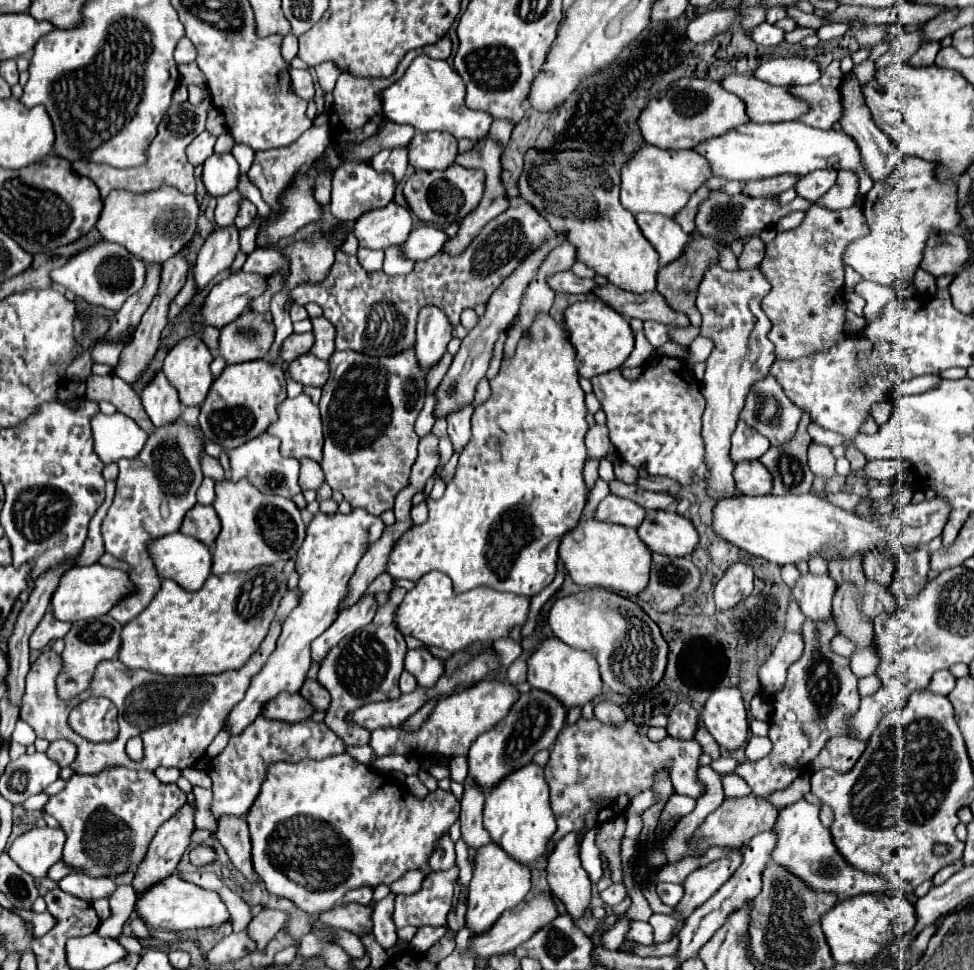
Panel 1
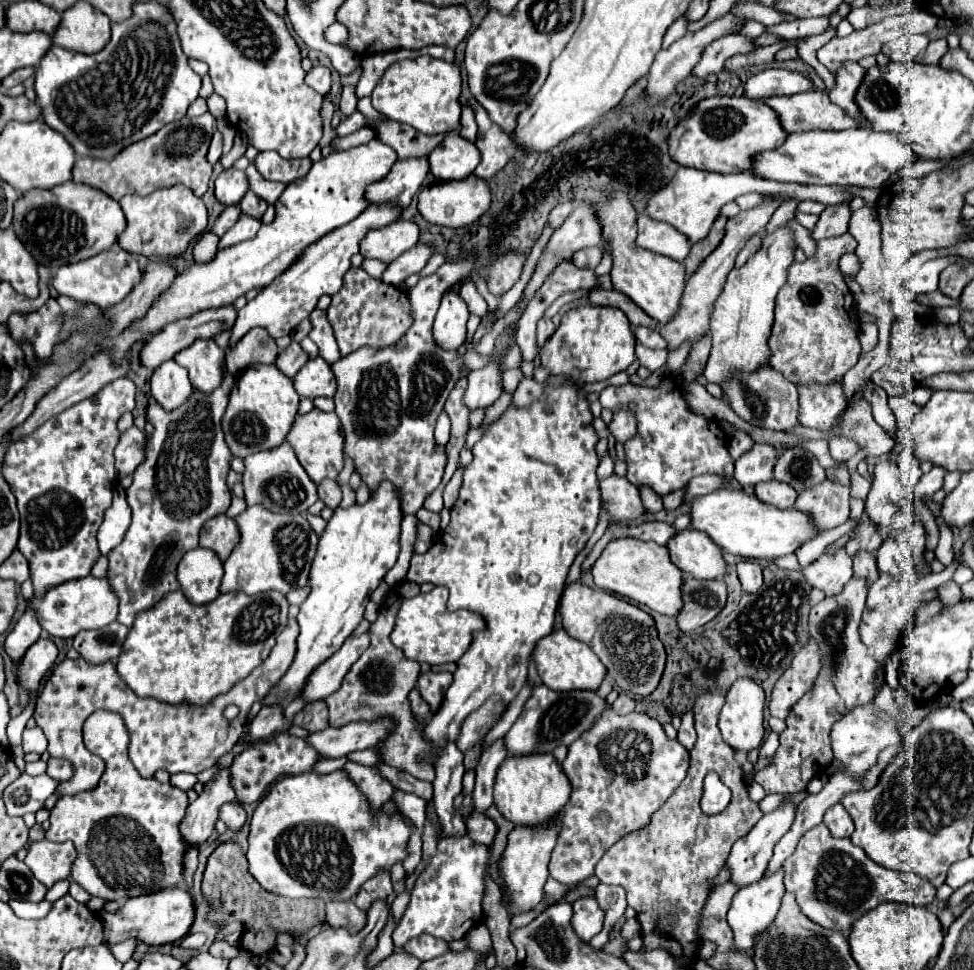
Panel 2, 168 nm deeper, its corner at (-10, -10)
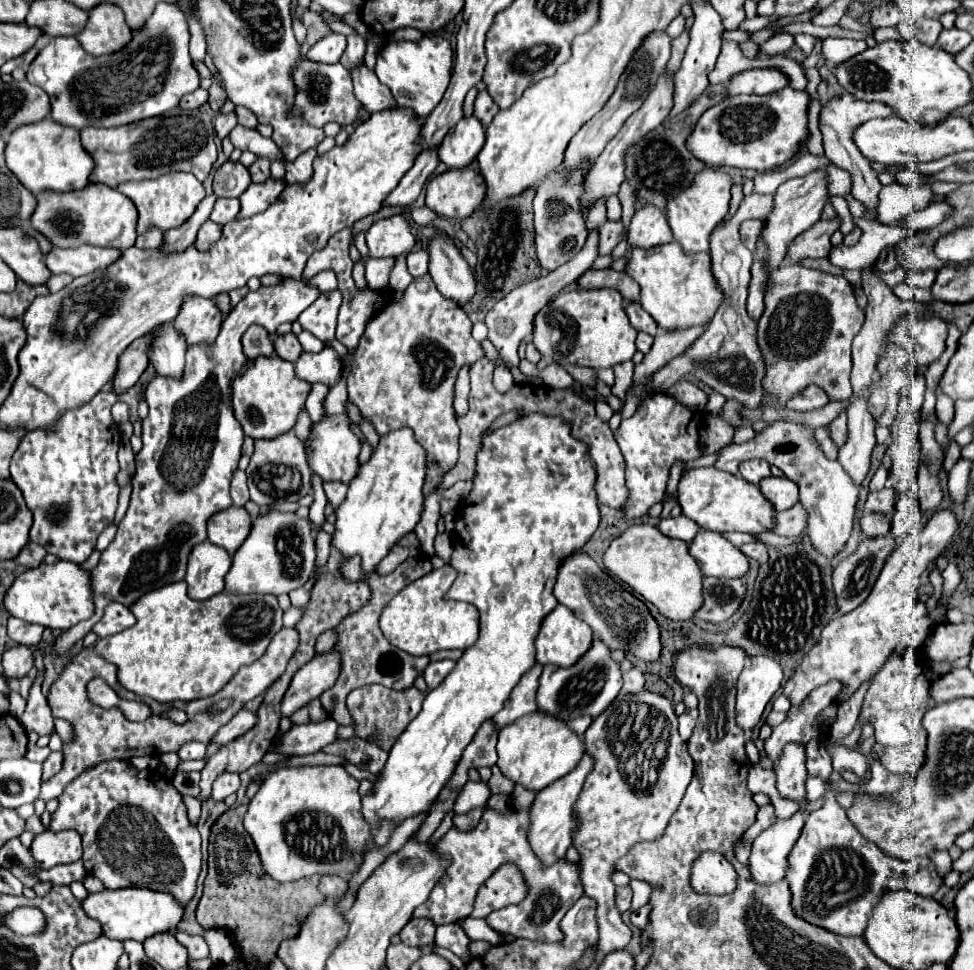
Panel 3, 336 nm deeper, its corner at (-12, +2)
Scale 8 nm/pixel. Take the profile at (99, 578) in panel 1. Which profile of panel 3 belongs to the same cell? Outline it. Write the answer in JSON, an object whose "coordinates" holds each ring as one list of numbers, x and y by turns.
{"coordinates":[[59,560,55,564,41,564,37,568,25,570,23,574,17,576,13,586,7,590,5,608,15,618,35,622,47,628,67,630,77,622,87,620,95,614,91,572,67,560]]}

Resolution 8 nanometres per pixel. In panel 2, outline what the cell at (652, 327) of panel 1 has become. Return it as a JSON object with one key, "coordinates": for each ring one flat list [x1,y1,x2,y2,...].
{"coordinates":[[639,326,639,328,633,328,635,332,635,338,639,338,639,342,647,348,665,348,665,340,661,338,661,334,655,330,655,328,645,328,645,326]]}

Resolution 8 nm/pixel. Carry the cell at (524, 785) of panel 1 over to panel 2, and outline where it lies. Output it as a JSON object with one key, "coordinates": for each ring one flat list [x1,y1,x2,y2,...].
{"coordinates":[[553,754,507,756,495,780,495,804,499,812,517,826,547,824,569,802,571,784]]}

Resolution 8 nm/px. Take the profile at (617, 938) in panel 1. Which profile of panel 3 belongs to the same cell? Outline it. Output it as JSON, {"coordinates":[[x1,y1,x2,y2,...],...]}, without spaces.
{"coordinates":[[645,905,641,910,635,910,631,914,631,924,637,928,645,928,647,926,647,912,651,911,651,906]]}

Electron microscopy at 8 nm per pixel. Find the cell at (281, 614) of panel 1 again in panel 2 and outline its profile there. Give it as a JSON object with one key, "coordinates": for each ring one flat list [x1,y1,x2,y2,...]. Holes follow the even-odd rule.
{"coordinates":[[291,618,287,622,285,634,289,636,291,642,287,644,275,644,271,650,271,656,261,664,261,668,255,670,255,674,247,676,245,680,237,682,227,694,217,696,209,706,205,708,193,708,187,704,181,706,171,706,171,704,161,704,153,698,139,698,135,696,133,690,123,684,123,680,117,676,115,664,105,662,105,664,89,664,83,658,65,658,55,670,51,672,47,680,47,688,43,686,43,692,37,698,37,708,35,708,35,720,37,726,43,728,47,740,49,740,49,754,53,758,65,758,73,764,73,776,67,782,59,782,57,786,57,796,67,796,67,794,79,794,83,790,91,790,97,786,101,774,105,772,105,764,99,756,91,754,85,744,83,744,83,722,99,708,117,712,127,730,129,730,129,760,137,768,137,772,143,778,153,778,153,774,163,768,169,774,177,772,191,772,199,774,201,770,211,768,217,758,221,758,225,752,229,752,237,740,243,734,243,726,247,722,249,710,255,702,263,700,271,688,277,686,277,680,287,672,289,664,293,662,291,654,295,652,295,642,293,638,299,634,297,622],[227,704,237,704,241,708,239,716,231,722,223,718,223,710]]}

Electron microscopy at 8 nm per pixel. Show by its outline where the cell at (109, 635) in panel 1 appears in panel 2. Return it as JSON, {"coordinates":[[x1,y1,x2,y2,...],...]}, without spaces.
{"coordinates":[[111,622,97,630,83,630,75,636,73,648,91,664,115,660,121,652,121,644,129,628,119,622]]}

